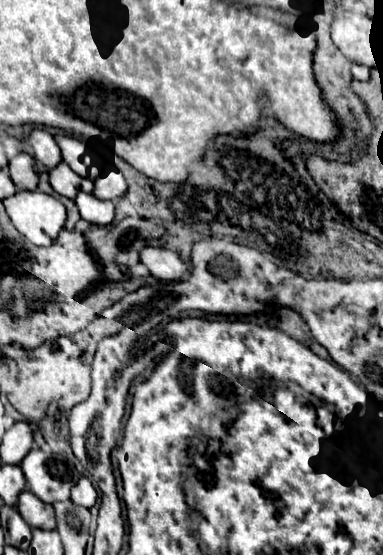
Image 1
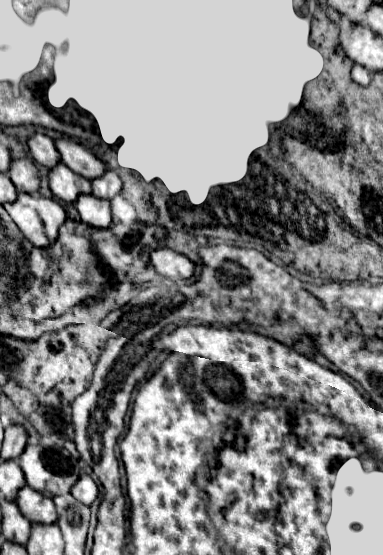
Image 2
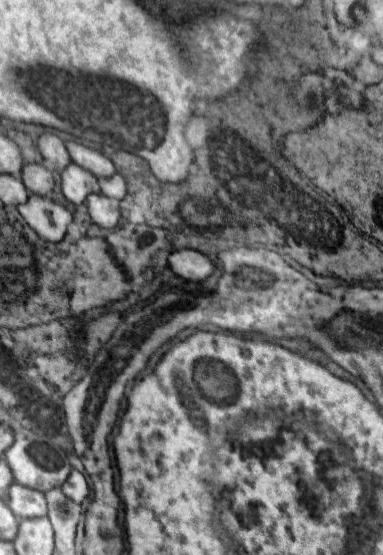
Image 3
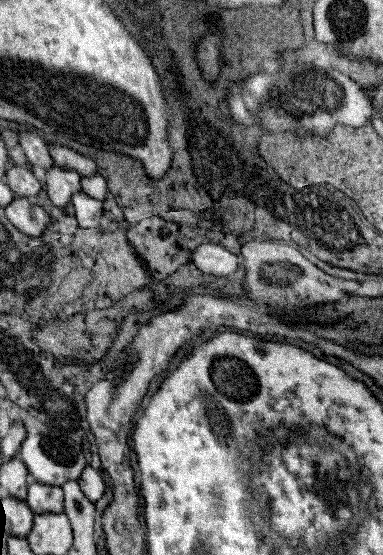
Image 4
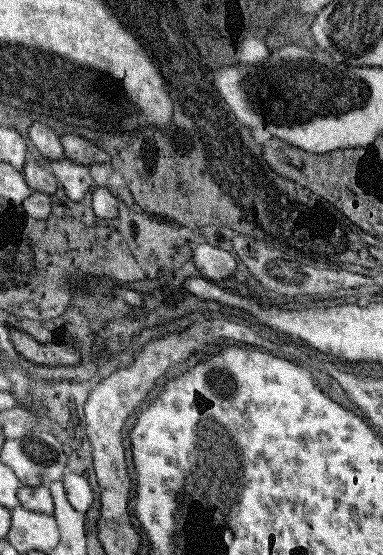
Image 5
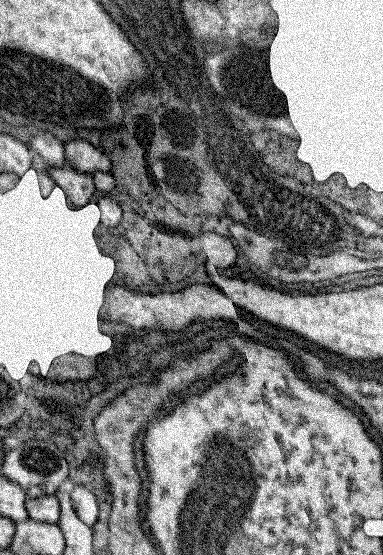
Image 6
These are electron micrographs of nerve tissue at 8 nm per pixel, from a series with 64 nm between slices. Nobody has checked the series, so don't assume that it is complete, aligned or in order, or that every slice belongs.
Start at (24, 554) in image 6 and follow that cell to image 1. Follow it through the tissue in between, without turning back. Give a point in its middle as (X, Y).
(46, 550)

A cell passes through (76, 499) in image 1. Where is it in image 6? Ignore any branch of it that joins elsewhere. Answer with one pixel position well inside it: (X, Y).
(88, 511)

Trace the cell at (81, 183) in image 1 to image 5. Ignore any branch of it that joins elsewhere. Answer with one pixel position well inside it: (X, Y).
(76, 179)

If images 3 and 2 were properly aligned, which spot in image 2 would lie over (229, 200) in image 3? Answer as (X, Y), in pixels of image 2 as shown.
(218, 197)

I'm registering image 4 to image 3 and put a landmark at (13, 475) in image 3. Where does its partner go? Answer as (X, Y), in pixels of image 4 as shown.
(29, 472)

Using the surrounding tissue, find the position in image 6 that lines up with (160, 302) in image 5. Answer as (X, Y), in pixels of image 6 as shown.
(165, 313)

